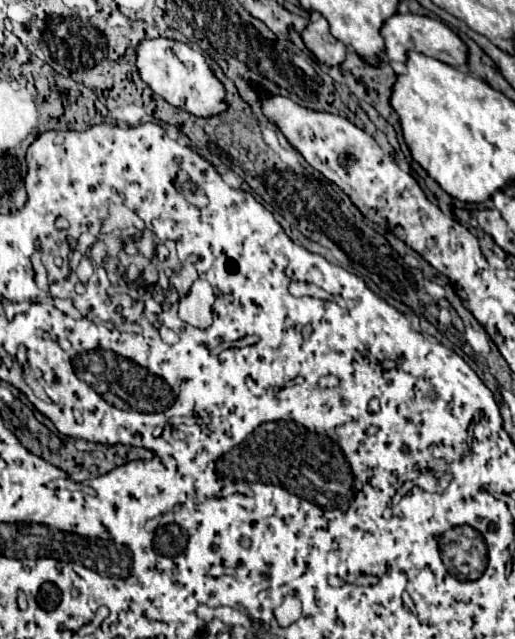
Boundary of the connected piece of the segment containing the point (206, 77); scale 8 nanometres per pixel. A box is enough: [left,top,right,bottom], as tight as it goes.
[135,37,229,117]

